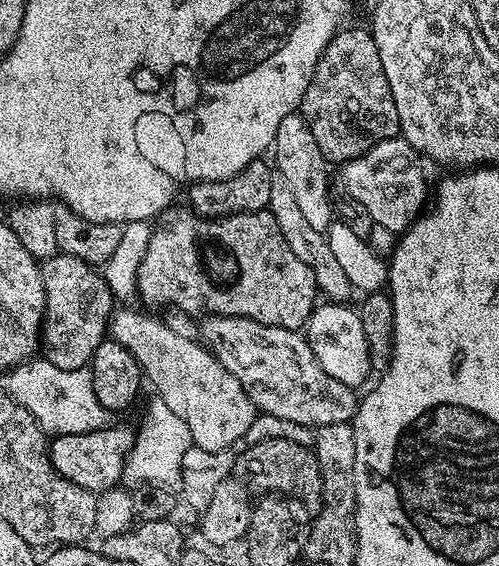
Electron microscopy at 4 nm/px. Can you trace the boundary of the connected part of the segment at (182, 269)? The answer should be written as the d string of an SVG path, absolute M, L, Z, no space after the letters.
M185 204L170 206L164 214L156 219L153 235L147 244L147 252L143 256L143 264L139 264L137 293L140 301L142 303L145 301L146 304L144 303L144 305L149 308L157 308L153 306L178 306L179 309L193 314L201 305L205 305L204 313L209 316L231 314L235 317L249 317L251 320L262 322L265 325L275 325L279 328L298 331L308 323L309 317L313 315L313 311L319 302L317 281L311 272L311 268L307 268L307 264L303 264L303 260L299 260L299 256L295 256L295 252L291 252L287 240L283 240L283 232L279 228L275 216L269 213L268 209L247 212L246 214L229 214L225 218L205 218Z

